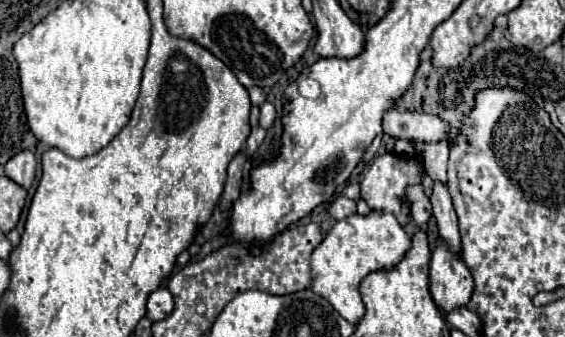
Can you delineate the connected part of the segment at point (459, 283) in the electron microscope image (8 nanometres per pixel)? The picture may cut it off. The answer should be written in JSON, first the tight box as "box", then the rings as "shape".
{"box":[431,238,473,314],"shape":[[[437,238],[437,246],[431,256],[431,296],[435,304],[441,308],[443,314],[447,314],[455,308],[465,306],[467,300],[471,298],[471,292],[473,292],[473,276],[467,264],[463,264],[463,258],[459,254],[447,248],[447,242],[443,238]]]}

